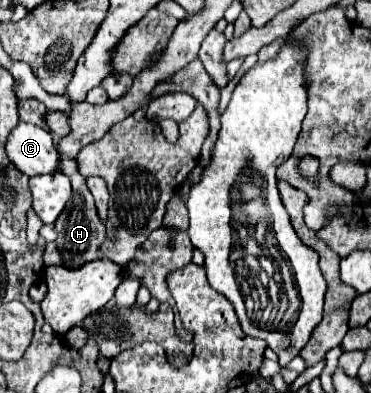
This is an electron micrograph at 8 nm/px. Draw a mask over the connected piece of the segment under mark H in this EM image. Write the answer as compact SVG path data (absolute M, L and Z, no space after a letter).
M59 154L59 160L61 160L63 174L67 174L69 180L71 180L71 184L73 184L73 194L71 194L71 200L67 202L65 210L59 214L59 218L55 222L55 228L57 228L57 234L59 234L57 236L57 246L61 250L61 256L67 260L67 266L77 268L77 266L83 266L85 262L101 258L99 246L105 240L105 226L103 226L103 222L97 216L95 202L91 198L87 182L79 174L77 160L75 158L67 158L67 154Z

